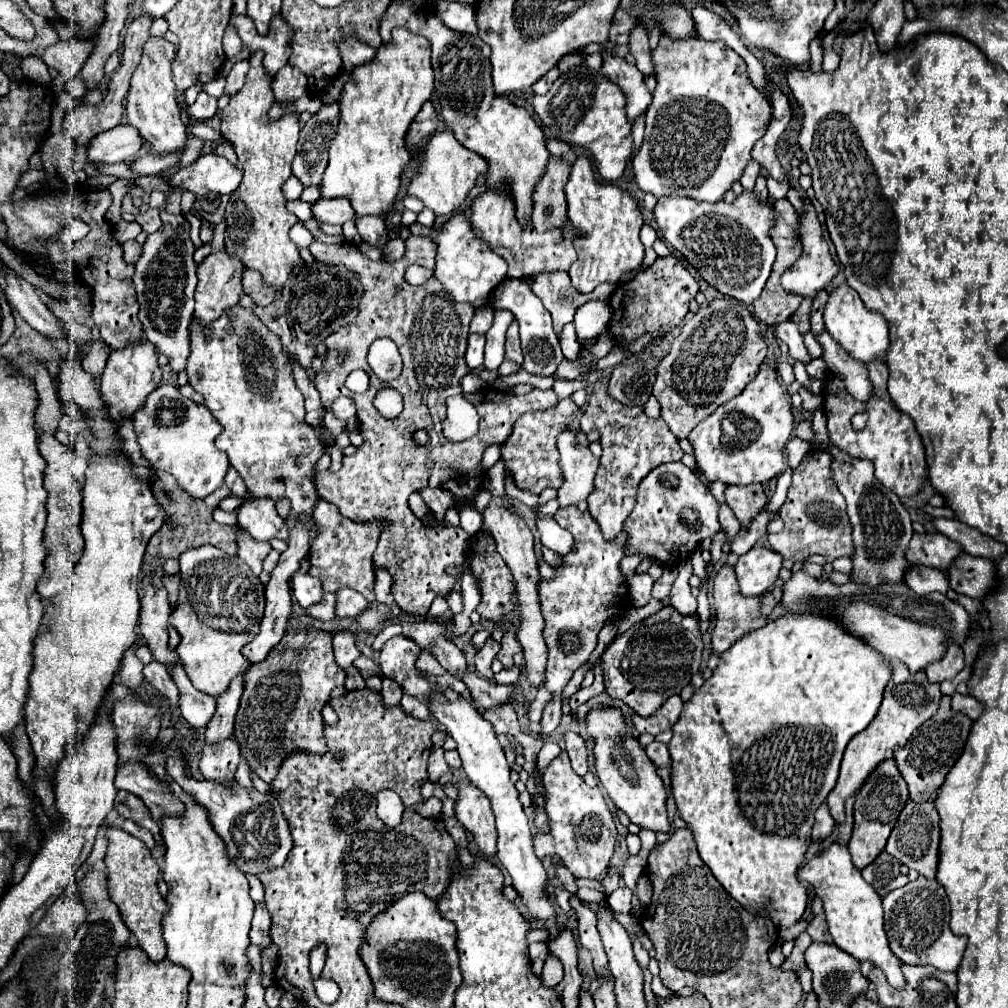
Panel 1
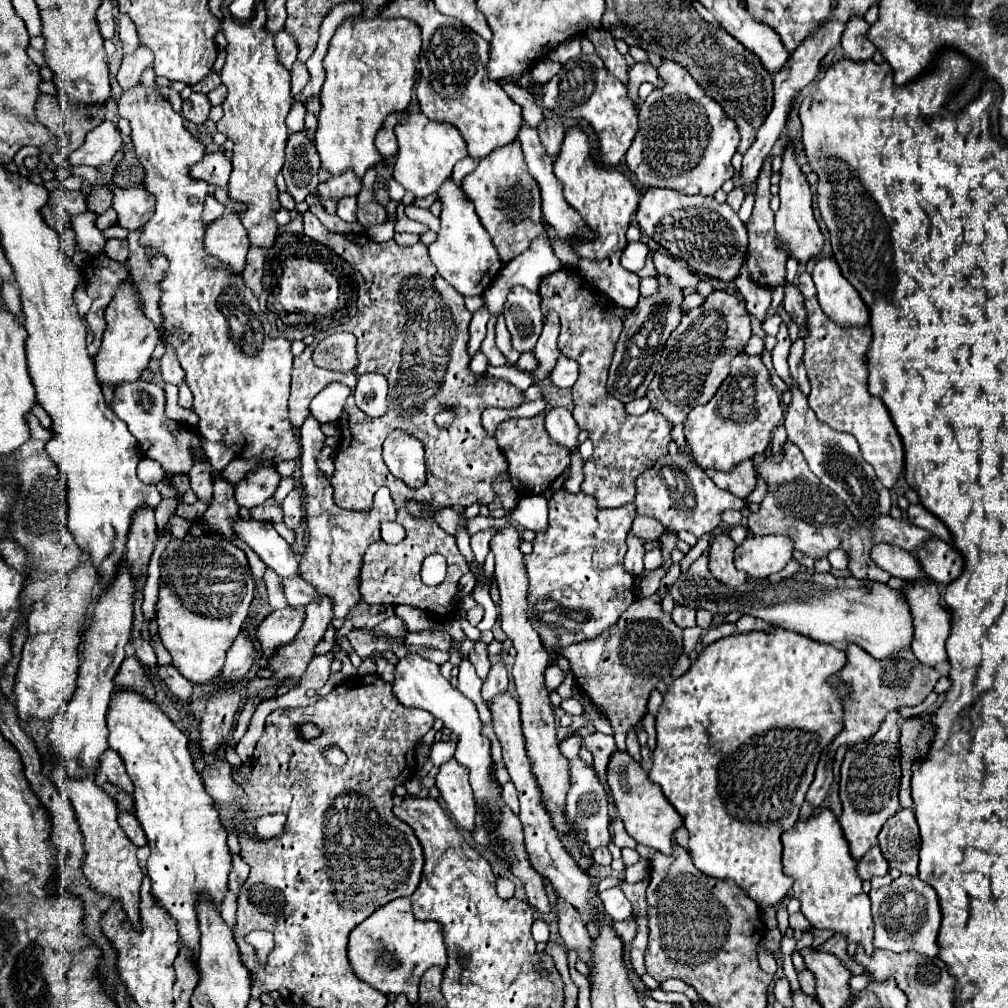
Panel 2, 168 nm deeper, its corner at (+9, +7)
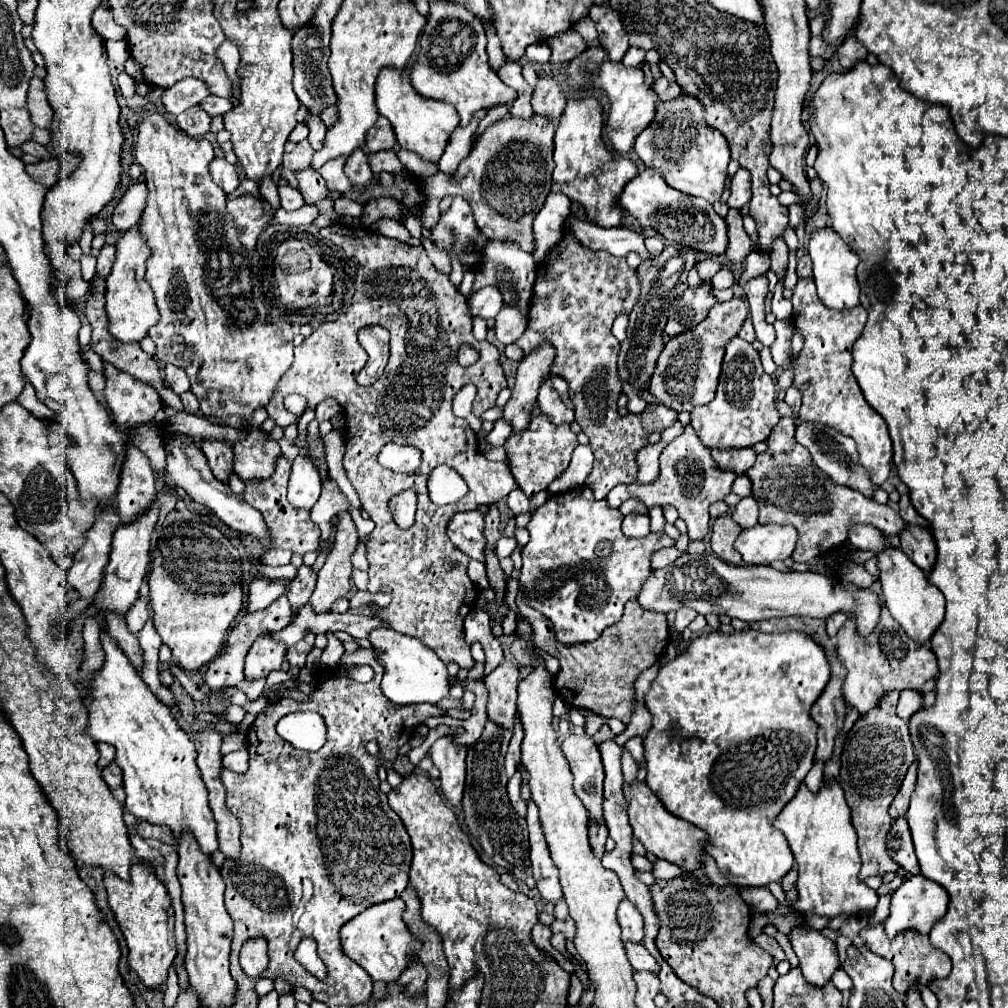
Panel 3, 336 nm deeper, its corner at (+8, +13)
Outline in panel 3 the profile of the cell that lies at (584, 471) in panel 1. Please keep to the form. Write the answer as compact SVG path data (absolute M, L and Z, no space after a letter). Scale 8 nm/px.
M550 375L542 381L536 403L538 403L540 411L546 413L556 425L560 425L560 423L572 423L572 421L574 421L574 411L568 409L568 407L562 403L560 395L554 391L552 381L550 381Z

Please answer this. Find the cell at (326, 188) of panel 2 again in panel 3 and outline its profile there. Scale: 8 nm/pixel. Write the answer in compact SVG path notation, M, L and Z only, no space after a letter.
M364 149L352 151L352 155L346 161L346 175L354 185L366 185L372 177L372 169L368 171L368 155Z

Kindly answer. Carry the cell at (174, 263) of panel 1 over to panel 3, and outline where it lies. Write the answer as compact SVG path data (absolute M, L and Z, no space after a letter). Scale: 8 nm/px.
M166 365L164 369L164 379L166 379L166 385L176 393L176 395L182 395L186 391L190 391L190 383L188 383L188 375L182 373L178 367L174 365Z

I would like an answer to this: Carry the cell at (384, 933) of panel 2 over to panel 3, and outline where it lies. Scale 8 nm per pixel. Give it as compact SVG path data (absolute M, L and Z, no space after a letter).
M396 897L392 901L384 901L362 911L354 919L350 919L340 931L342 951L348 957L352 957L352 961L356 961L374 981L392 983L400 977L400 973L404 971L404 967L408 967L410 961L418 961L416 957L412 959L408 955L418 951L420 943L418 939L414 939L414 935L408 931L406 923L402 921L402 911L404 911L404 901Z

